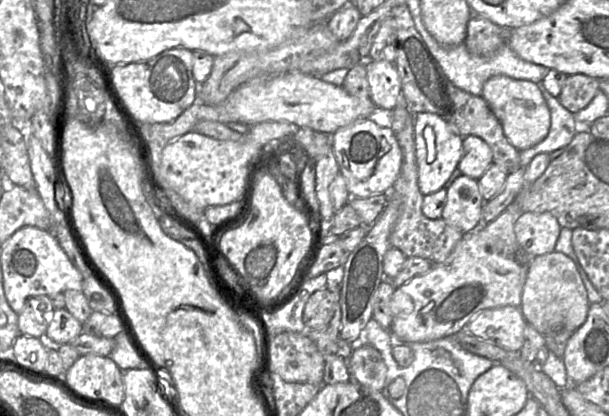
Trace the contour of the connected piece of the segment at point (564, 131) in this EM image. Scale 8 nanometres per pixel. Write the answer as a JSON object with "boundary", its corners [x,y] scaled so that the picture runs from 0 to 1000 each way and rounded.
{"boundary":[[[890,200],[883,207],[901,260],[905,298],[895,334],[872,356],[854,363],[854,397],[860,404],[883,370],[903,370],[916,358],[928,358],[946,322],[943,274],[926,260],[916,236],[906,231]]]}

